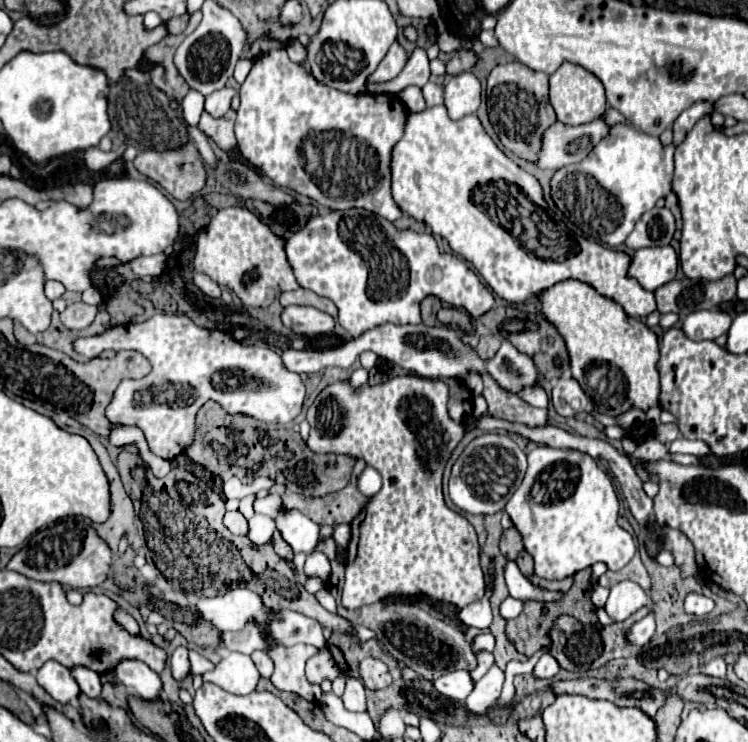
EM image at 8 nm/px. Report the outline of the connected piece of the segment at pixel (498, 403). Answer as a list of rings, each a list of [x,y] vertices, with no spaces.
[[[484,374],[482,378],[484,378],[484,394],[486,394],[488,410],[492,416],[508,420],[508,422],[518,422],[518,424],[524,424],[530,428],[546,426],[544,408],[534,408],[534,406],[522,402],[516,394],[508,392],[496,380],[492,380],[490,374]]]

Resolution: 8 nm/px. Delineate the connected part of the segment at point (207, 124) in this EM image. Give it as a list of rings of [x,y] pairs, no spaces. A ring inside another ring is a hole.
[[[228,110],[222,118],[212,118],[208,112],[202,114],[198,130],[208,134],[224,152],[232,152],[236,148],[236,138],[234,138],[234,122],[236,122],[236,112]]]

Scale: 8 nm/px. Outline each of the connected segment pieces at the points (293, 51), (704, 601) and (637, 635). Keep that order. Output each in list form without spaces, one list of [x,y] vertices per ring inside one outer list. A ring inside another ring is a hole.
[[[296,40],[288,46],[288,56],[296,62],[296,64],[306,64],[306,50],[304,50],[304,46],[302,44],[298,44]]]
[[[690,592],[684,600],[684,610],[686,614],[694,614],[694,616],[708,616],[712,610],[714,610],[714,600],[704,596],[704,594],[696,594],[696,592]]]
[[[648,612],[648,616],[646,616],[646,618],[642,618],[640,622],[636,622],[636,624],[632,626],[632,632],[630,632],[628,640],[630,640],[632,644],[636,644],[636,646],[644,646],[644,644],[648,644],[648,642],[652,640],[654,632],[656,632],[654,614],[652,614],[652,612]]]

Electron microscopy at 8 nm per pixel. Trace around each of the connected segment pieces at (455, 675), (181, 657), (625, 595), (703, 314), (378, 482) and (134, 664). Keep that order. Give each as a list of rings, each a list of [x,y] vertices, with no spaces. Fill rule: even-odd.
[[[456,670],[456,672],[450,672],[446,676],[440,676],[436,682],[434,682],[436,690],[452,700],[460,700],[464,702],[466,696],[474,690],[476,682],[472,680],[470,672],[468,670]]]
[[[178,646],[170,658],[170,666],[172,666],[172,676],[176,680],[182,680],[190,674],[190,664],[188,664],[188,650],[184,646]]]
[[[624,580],[610,588],[610,596],[604,610],[612,620],[626,620],[646,604],[648,604],[648,594],[636,582]]]
[[[700,310],[684,320],[682,330],[692,340],[714,340],[726,334],[730,324],[732,318],[722,310]]]
[[[366,468],[358,478],[358,488],[366,496],[378,494],[380,486],[382,486],[382,478],[380,478],[380,472],[376,472],[374,468]]]
[[[124,660],[124,664],[116,668],[116,678],[146,702],[160,700],[160,694],[164,692],[160,676],[140,660]]]

